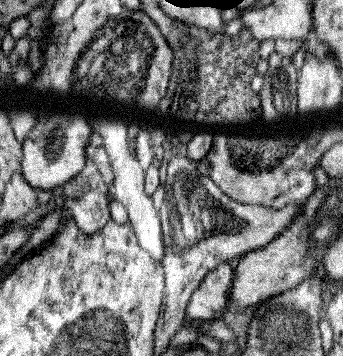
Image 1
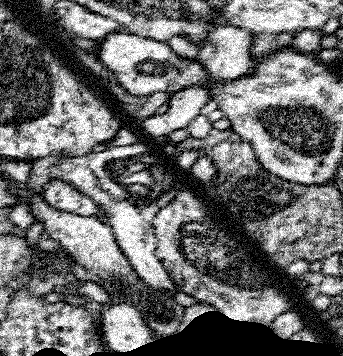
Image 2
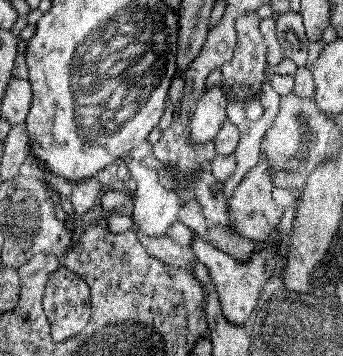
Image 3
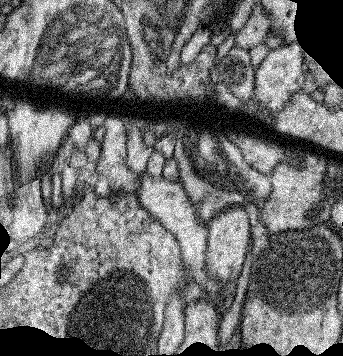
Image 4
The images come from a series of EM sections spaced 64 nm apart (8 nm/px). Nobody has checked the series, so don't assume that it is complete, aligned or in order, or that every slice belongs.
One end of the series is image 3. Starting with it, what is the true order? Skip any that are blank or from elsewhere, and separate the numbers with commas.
3, 4, 1, 2

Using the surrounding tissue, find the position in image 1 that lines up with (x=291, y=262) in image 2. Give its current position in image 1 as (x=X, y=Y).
(x=251, y=88)

